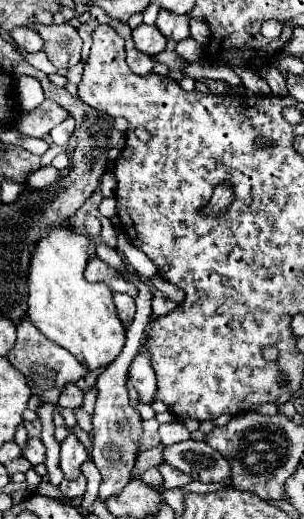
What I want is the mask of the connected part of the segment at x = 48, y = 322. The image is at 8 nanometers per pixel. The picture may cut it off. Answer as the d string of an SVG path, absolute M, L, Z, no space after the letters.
M62 219L56 221L48 233L36 243L32 249L30 259L30 271L28 271L28 315L38 331L42 331L48 339L52 339L56 345L70 351L80 363L84 363L90 371L112 363L112 359L122 351L124 347L124 327L116 315L116 307L112 303L112 291L108 285L96 285L88 283L84 277L86 261L88 261L88 245L90 239L82 231L76 231L72 221Z

